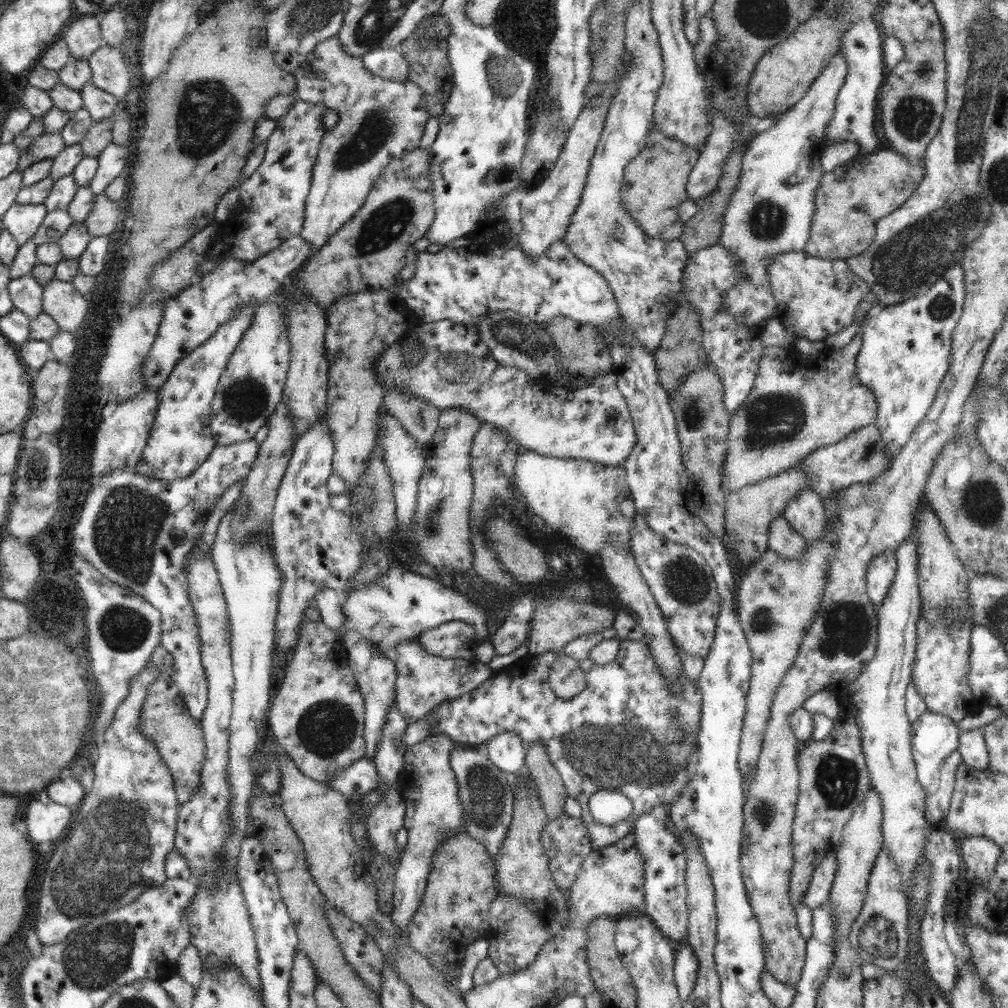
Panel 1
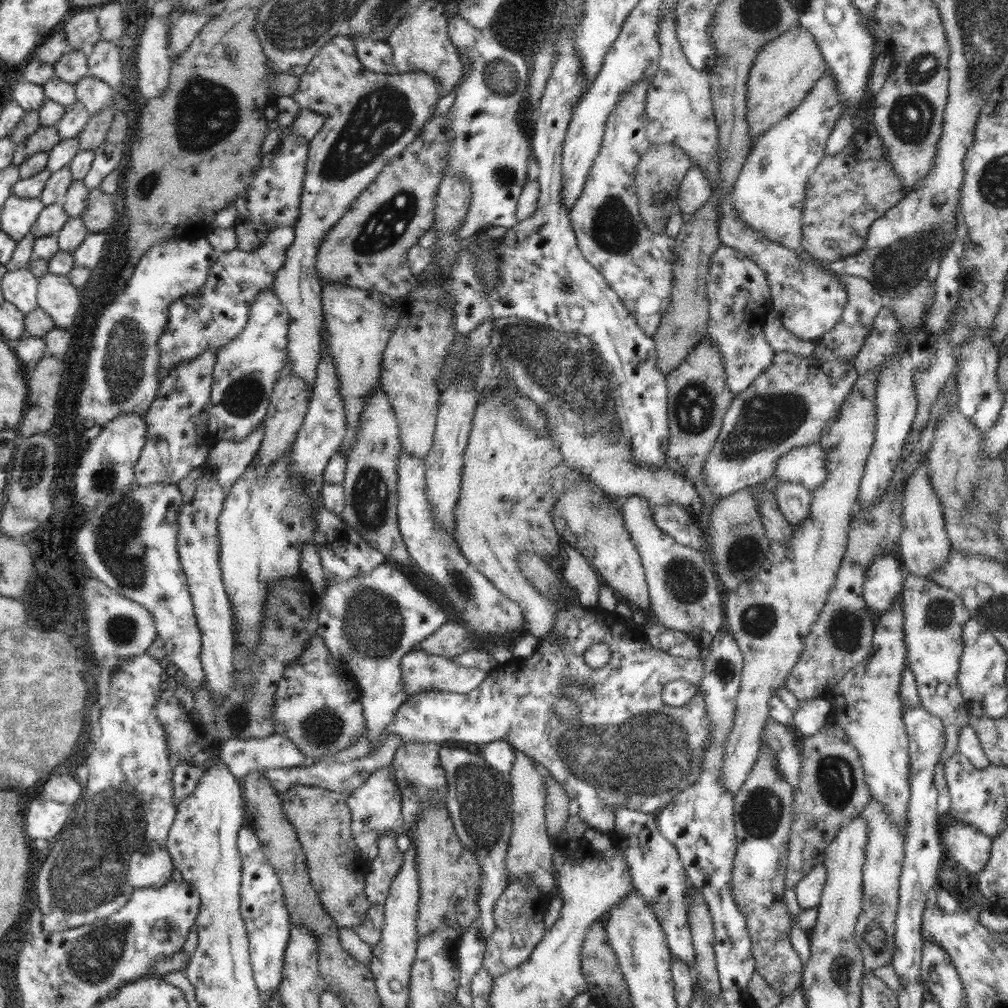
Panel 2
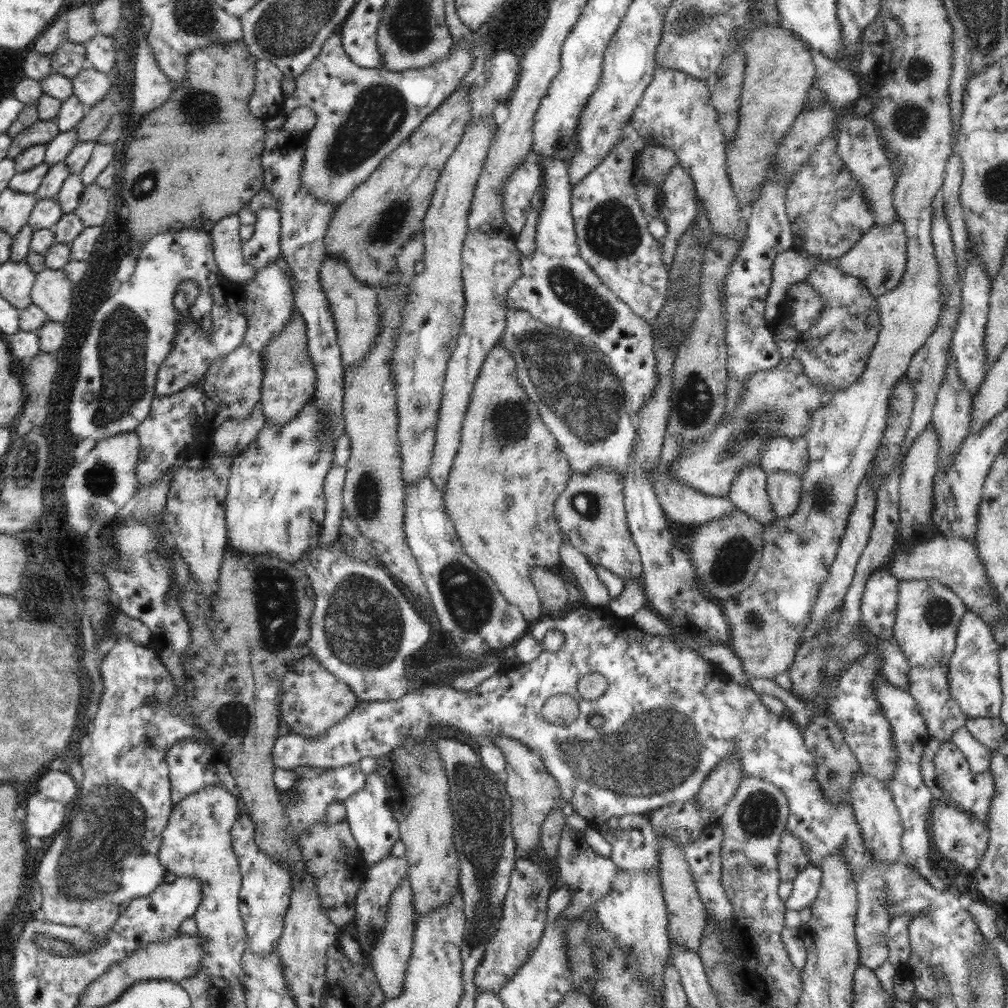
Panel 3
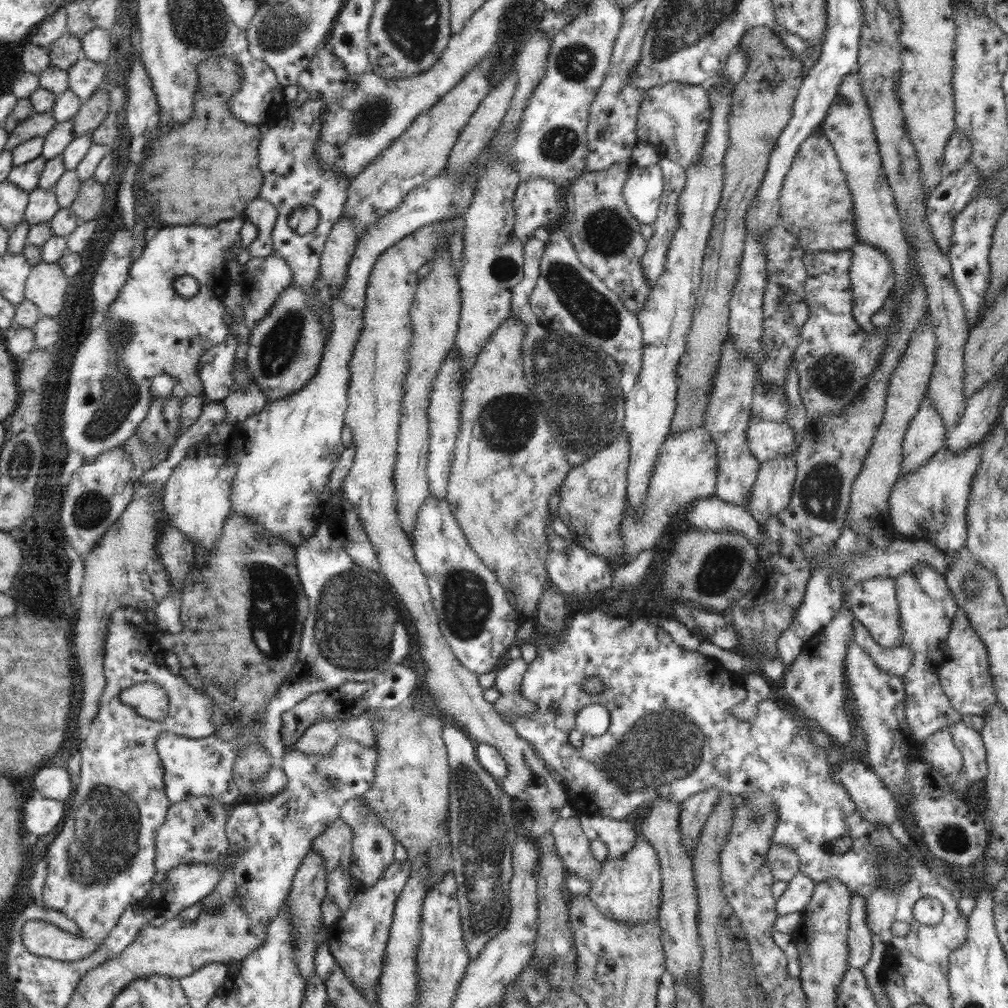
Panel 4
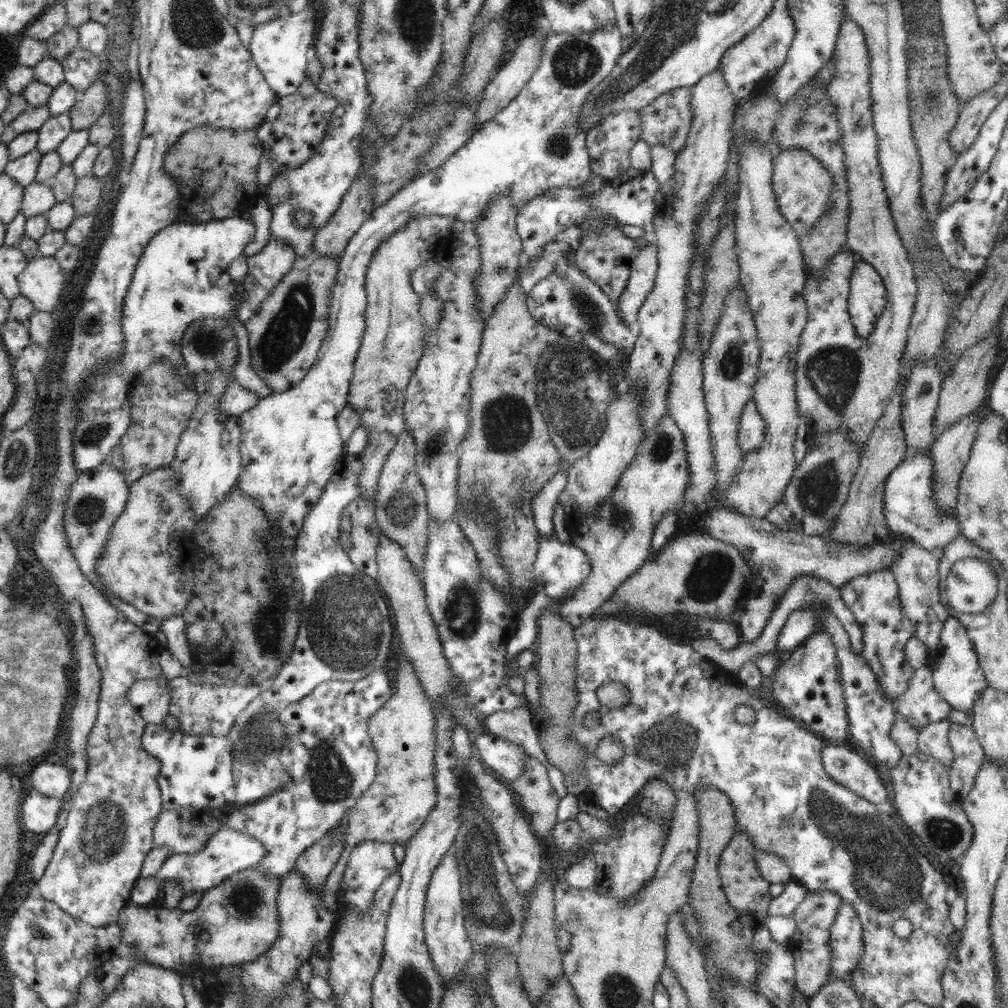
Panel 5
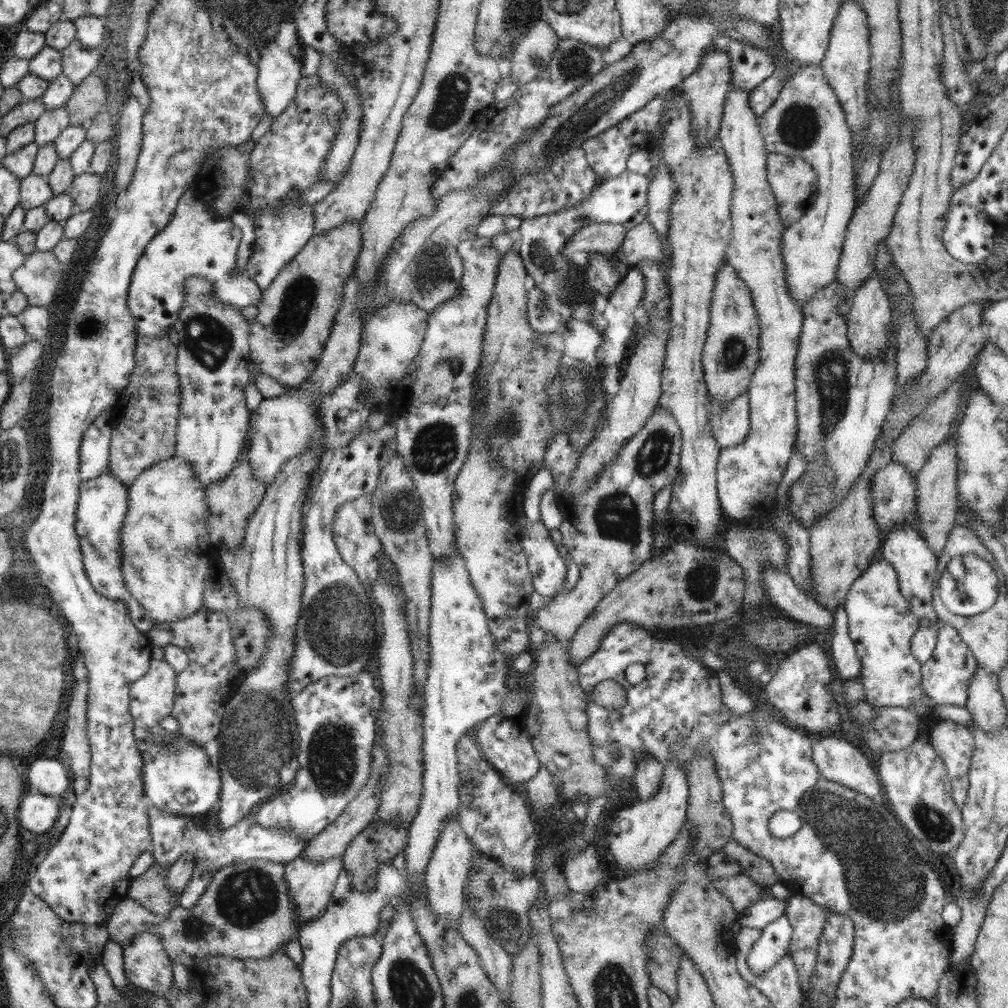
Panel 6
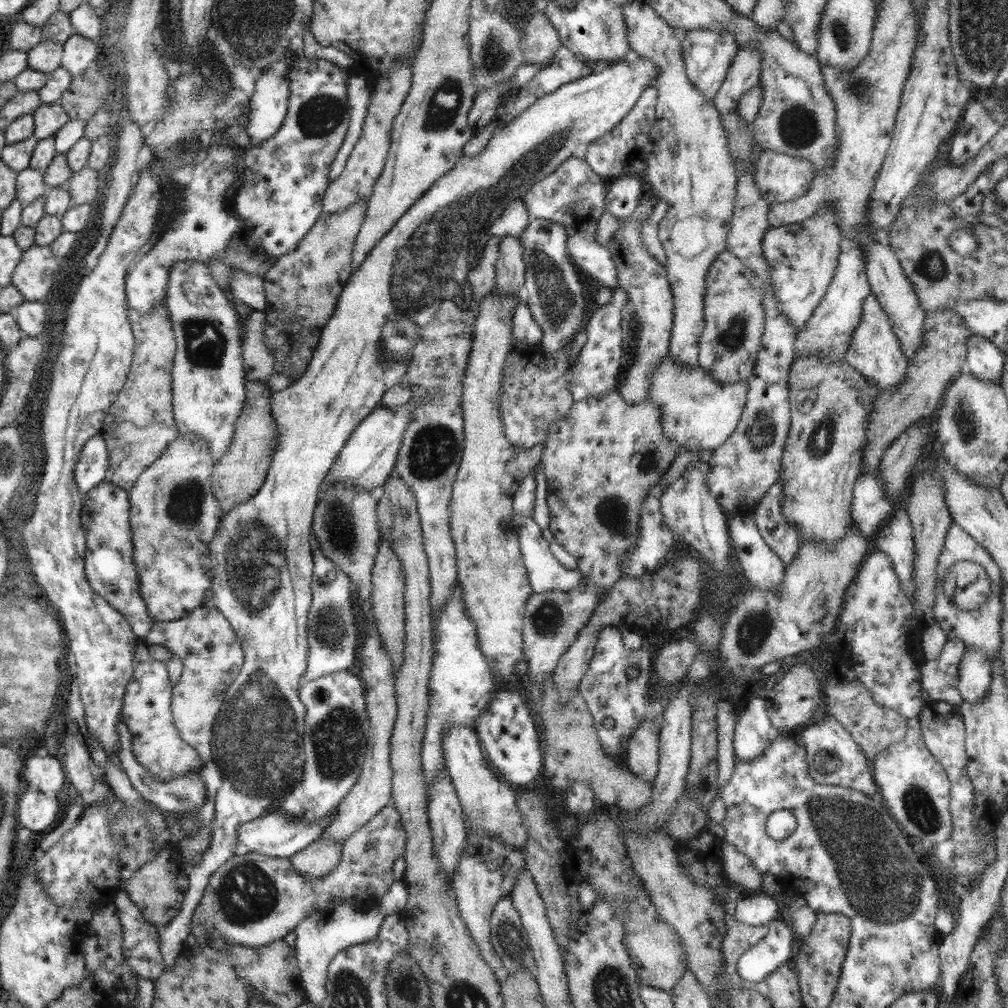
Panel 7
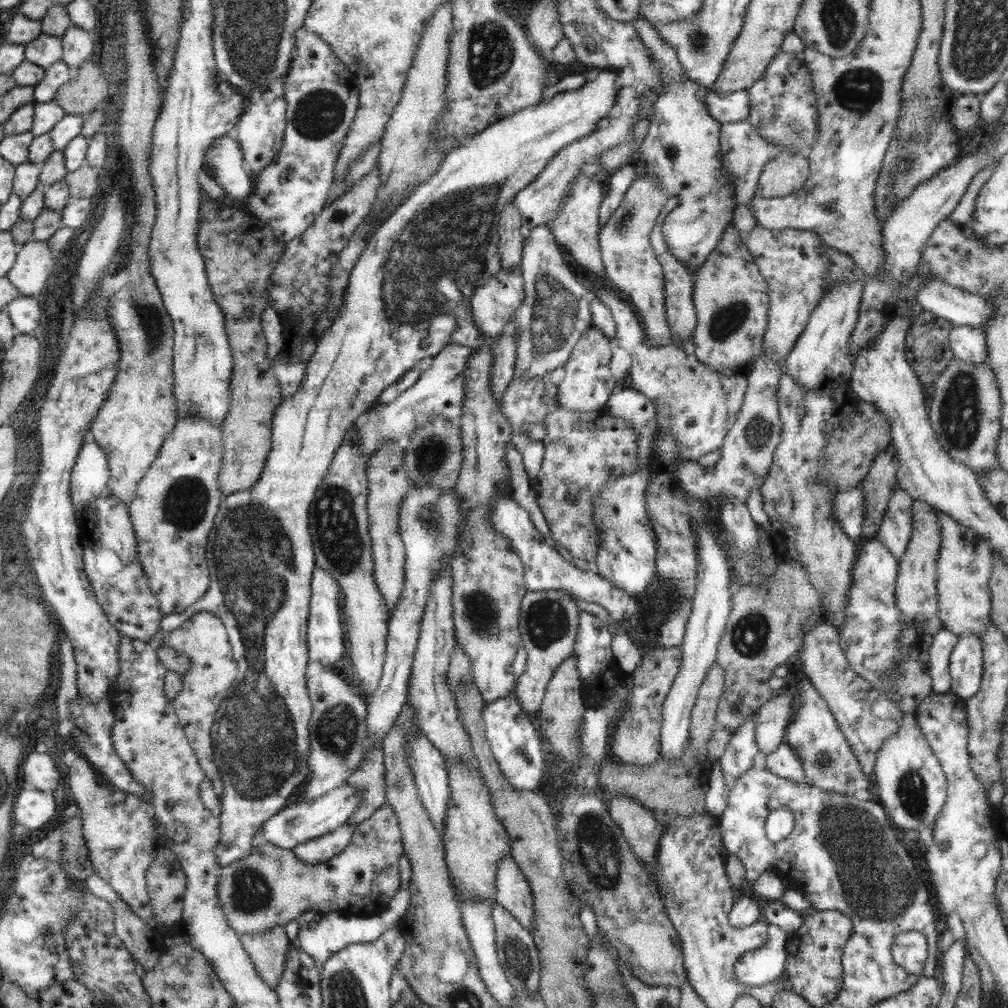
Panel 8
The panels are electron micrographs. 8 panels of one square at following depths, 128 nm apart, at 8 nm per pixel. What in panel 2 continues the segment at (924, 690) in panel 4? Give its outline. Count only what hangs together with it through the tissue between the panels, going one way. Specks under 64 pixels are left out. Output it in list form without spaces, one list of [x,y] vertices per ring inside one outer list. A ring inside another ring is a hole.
[[[906,574],[901,589],[904,609],[904,636],[907,650],[907,667],[913,672],[921,705],[932,715],[940,718],[943,726],[964,726],[972,715],[958,686],[959,660],[964,650],[964,624],[970,620],[963,600],[953,591],[932,580]]]

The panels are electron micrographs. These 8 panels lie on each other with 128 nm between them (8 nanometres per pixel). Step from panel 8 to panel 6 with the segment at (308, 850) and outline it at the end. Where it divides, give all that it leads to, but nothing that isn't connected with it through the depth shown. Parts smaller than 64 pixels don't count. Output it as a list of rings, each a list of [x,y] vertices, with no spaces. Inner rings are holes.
[[[296,857],[294,860],[285,863],[284,867],[284,878],[294,903],[294,910],[299,918],[297,920],[298,932],[300,927],[325,913],[327,904],[331,900],[332,891],[335,889],[337,878],[344,867],[343,859],[338,857],[321,863],[313,863],[307,861],[304,857]]]

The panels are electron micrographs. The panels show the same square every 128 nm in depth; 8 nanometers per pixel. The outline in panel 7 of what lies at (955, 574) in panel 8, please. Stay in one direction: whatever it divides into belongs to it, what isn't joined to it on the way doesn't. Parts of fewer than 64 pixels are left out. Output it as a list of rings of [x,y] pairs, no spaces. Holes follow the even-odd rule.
[[[955,523],[950,526],[945,540],[945,546],[942,548],[942,554],[940,554],[938,566],[936,567],[938,579],[935,582],[935,603],[933,608],[935,623],[940,626],[942,631],[947,634],[952,633],[960,638],[961,641],[964,641],[967,646],[973,646],[981,650],[981,652],[991,660],[992,657],[997,657],[997,654],[1000,653],[1002,644],[1000,626],[1002,626],[1002,610],[1004,609],[1001,601],[1001,590],[1004,580],[1001,570],[992,559],[992,556],[990,556],[974,538],[971,538],[967,532],[964,532],[964,530]],[[958,561],[976,562],[984,568],[986,574],[989,576],[991,593],[988,595],[986,602],[977,608],[978,610],[962,612],[962,610],[958,610],[959,608],[945,595],[942,577],[946,576],[948,569],[954,566]]]

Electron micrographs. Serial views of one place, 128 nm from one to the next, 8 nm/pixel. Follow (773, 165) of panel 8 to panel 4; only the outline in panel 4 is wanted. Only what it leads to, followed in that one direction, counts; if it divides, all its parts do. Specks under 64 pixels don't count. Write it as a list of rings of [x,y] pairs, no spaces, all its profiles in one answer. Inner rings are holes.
[[[812,135],[796,153],[780,189],[781,225],[805,251],[851,250],[857,243],[853,200],[828,138]]]

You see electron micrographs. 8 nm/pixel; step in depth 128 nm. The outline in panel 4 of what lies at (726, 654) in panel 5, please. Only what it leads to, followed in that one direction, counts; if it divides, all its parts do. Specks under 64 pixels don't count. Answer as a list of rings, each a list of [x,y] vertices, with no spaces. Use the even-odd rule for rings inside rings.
[[[854,620],[853,641],[876,663],[882,671],[899,676],[906,674],[913,661],[912,651],[904,645],[894,648],[880,646],[860,621]]]

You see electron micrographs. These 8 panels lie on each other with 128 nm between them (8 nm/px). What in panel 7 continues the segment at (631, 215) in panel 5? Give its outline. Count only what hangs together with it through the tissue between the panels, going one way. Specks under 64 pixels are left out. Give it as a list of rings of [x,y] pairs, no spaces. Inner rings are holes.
[[[631,172],[620,179],[609,180],[607,184],[606,209],[622,222],[635,213],[647,185],[641,174]],[[522,198],[514,199],[489,225],[489,234],[515,236],[520,239],[524,249],[523,261],[526,263],[523,294],[526,296],[534,322],[543,330],[540,346],[545,356],[553,356],[567,340],[584,329],[589,317],[588,306],[584,299],[584,288],[578,279],[578,268],[569,258],[567,234],[561,224],[544,219],[531,219]]]

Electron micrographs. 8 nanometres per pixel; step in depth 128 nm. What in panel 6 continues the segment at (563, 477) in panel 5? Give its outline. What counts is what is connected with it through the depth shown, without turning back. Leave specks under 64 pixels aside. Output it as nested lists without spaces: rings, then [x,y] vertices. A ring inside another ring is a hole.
[[[542,467],[538,469],[532,476],[530,483],[524,493],[522,501],[522,517],[523,519],[530,522],[541,522],[540,515],[540,503],[544,493],[547,490],[553,490],[554,488],[554,479],[550,474],[550,471]]]

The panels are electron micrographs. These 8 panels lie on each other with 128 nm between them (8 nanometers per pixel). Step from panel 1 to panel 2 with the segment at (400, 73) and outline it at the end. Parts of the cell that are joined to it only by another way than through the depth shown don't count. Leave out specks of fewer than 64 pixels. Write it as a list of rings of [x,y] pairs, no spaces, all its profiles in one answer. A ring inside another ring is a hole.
[[[353,40],[359,62],[372,73],[397,74],[392,48],[380,40]]]

